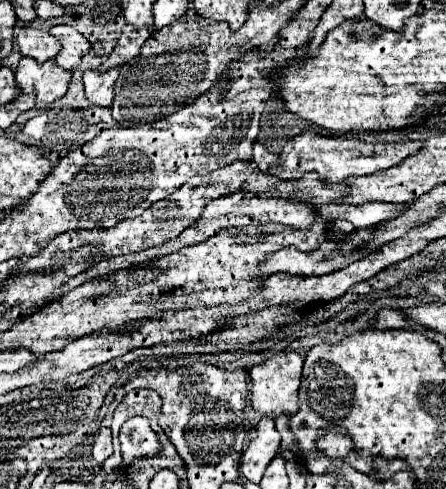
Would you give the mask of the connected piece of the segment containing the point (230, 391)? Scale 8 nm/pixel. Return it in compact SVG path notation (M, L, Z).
M187 354L187 356L183 356L183 360L187 360L187 362L183 366L175 366L175 368L159 366L159 368L137 370L135 376L127 384L117 388L115 398L109 406L109 412L101 420L99 434L95 436L95 444L93 444L93 458L99 464L103 464L113 454L113 444L111 444L113 410L119 404L119 400L123 398L123 394L127 394L133 388L153 388L161 396L161 400L163 400L161 430L167 434L167 438L177 448L177 452L183 454L183 460L187 462L187 466L195 466L195 458L191 458L191 450L187 450L187 418L191 418L191 410L195 410L195 402L247 402L249 390L247 390L247 372L245 370L239 368L239 370L229 372L225 368L213 366L203 360L203 354Z

